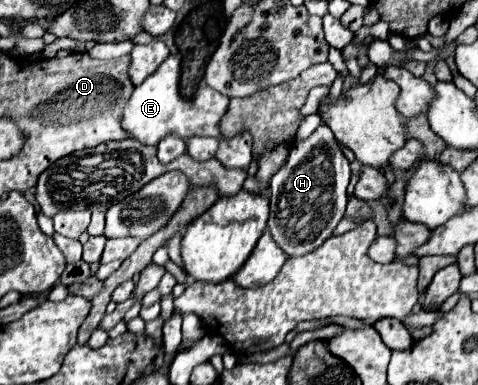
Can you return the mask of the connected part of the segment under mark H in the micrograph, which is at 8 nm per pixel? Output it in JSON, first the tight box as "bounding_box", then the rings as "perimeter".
{"bounding_box":[267,124,349,258],"perimeter":[[[321,124],[307,140],[293,144],[289,160],[271,178],[271,212],[267,222],[273,240],[289,258],[305,256],[317,250],[333,234],[345,216],[349,180],[349,162],[341,154],[339,142],[325,124]]]}

